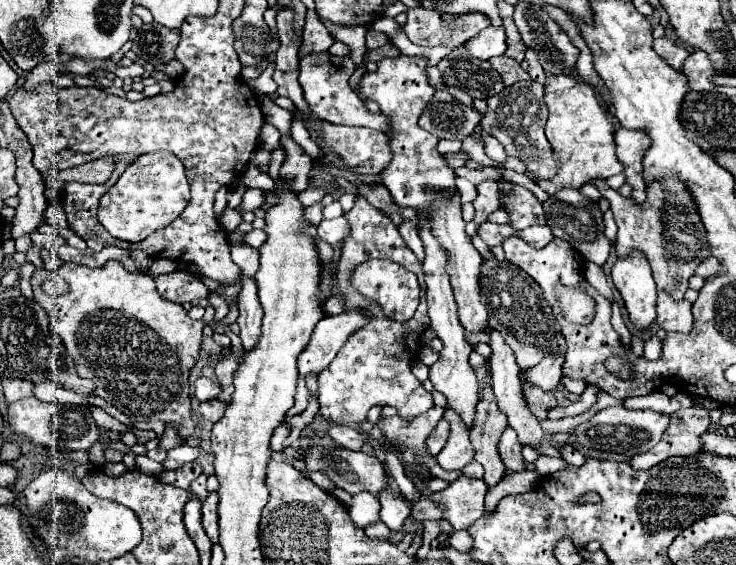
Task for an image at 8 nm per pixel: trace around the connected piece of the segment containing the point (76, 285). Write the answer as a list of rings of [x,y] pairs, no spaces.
[[[155,259],[148,273],[128,271],[120,261],[108,261],[102,267],[86,267],[76,263],[62,263],[58,273],[68,281],[70,291],[62,297],[50,297],[42,289],[42,281],[46,279],[46,269],[36,269],[30,283],[34,291],[34,299],[50,315],[52,331],[62,339],[66,351],[76,361],[76,371],[80,377],[92,379],[96,389],[94,395],[112,403],[124,415],[134,421],[172,421],[178,427],[182,439],[194,433],[194,421],[190,411],[190,385],[188,375],[194,363],[198,361],[200,341],[202,341],[202,321],[192,321],[182,305],[166,301],[156,291],[155,277],[170,273],[177,269],[177,262],[168,259]]]

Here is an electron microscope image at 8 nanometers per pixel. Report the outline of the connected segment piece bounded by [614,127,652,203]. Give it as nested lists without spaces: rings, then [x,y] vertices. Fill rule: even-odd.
[[[620,127],[614,133],[614,143],[616,143],[616,155],[618,155],[620,163],[624,165],[626,181],[634,189],[632,197],[642,203],[646,199],[646,193],[644,193],[646,183],[642,179],[640,161],[644,159],[644,149],[648,149],[648,145],[652,145],[652,141],[648,141],[648,133],[644,133],[642,129]]]

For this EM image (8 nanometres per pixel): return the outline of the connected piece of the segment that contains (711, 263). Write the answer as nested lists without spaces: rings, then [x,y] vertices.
[[[716,257],[704,259],[704,261],[700,263],[700,267],[696,269],[696,275],[704,277],[704,279],[708,279],[708,277],[712,277],[712,275],[716,275],[716,273],[720,273],[720,261],[718,261]]]

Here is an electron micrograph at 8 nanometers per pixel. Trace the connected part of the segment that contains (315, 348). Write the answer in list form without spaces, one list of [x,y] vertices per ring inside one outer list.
[[[342,311],[334,317],[324,317],[312,331],[308,347],[298,357],[298,373],[306,379],[310,373],[318,375],[324,371],[336,353],[342,349],[346,339],[366,323],[362,311]]]

